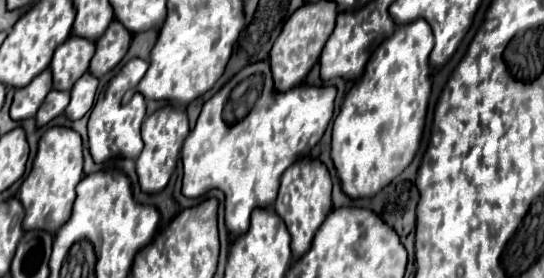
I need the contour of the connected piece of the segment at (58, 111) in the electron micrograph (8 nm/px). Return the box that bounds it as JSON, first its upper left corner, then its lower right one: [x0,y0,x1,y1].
[36,91,70,127]

